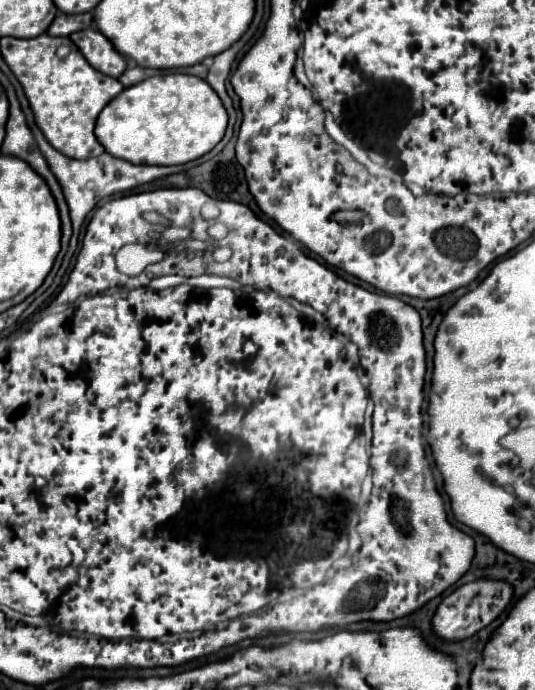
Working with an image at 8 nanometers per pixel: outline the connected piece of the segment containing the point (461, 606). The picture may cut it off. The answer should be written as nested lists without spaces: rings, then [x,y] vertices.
[[[480,579],[458,587],[452,595],[448,595],[436,609],[432,617],[432,631],[436,637],[444,641],[462,641],[478,633],[482,627],[490,625],[510,603],[512,599],[512,585],[504,581],[490,581]]]

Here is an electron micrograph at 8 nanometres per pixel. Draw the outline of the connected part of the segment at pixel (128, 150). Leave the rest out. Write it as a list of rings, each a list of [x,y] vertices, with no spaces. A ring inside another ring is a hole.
[[[170,73],[144,79],[124,89],[96,121],[96,139],[110,155],[130,163],[180,165],[194,161],[220,143],[228,113],[216,91],[198,77]]]

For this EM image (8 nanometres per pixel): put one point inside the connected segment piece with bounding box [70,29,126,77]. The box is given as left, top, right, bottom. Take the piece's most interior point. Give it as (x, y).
(98, 51)

